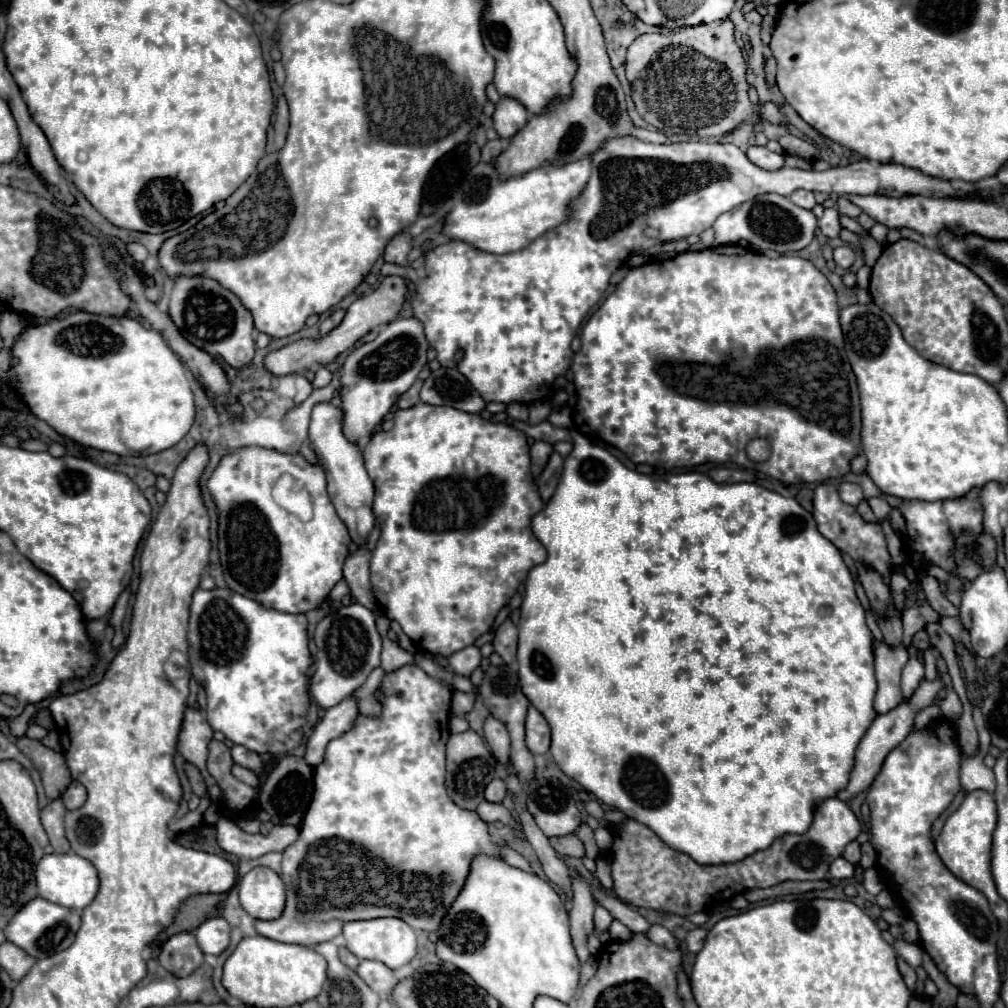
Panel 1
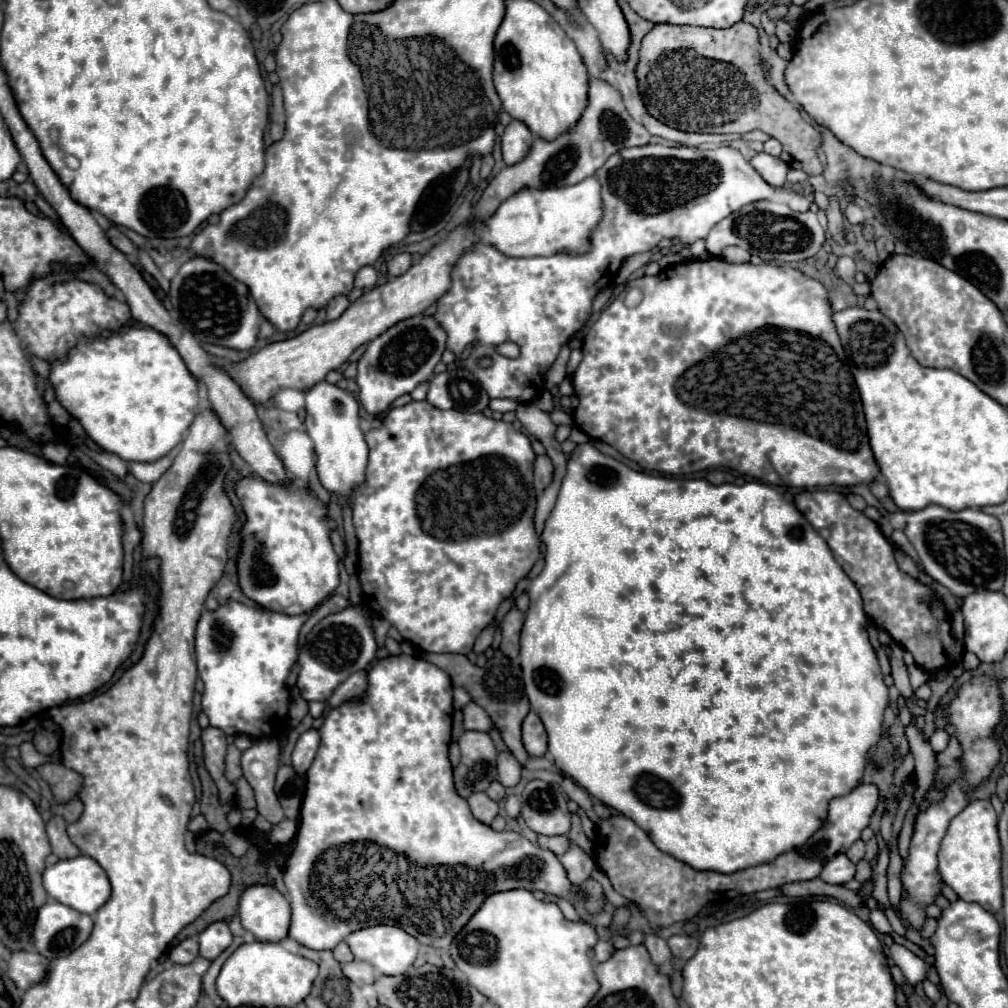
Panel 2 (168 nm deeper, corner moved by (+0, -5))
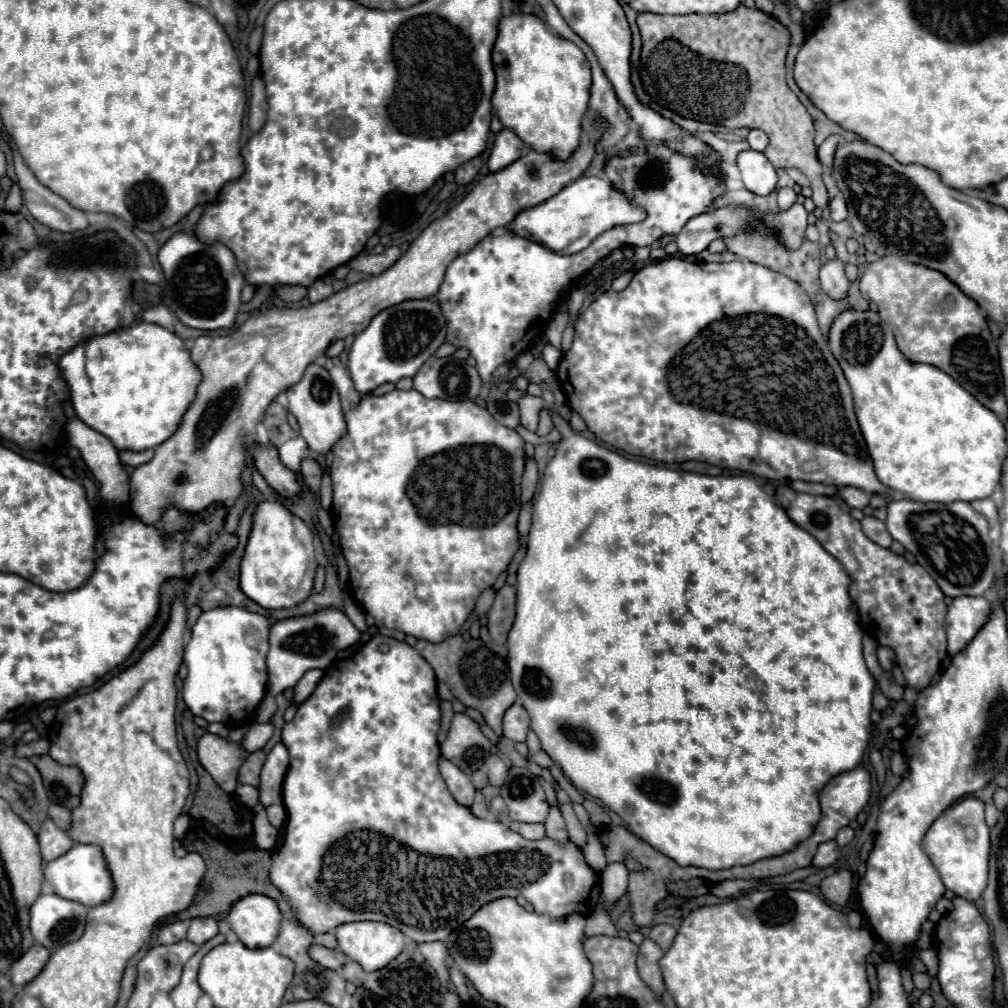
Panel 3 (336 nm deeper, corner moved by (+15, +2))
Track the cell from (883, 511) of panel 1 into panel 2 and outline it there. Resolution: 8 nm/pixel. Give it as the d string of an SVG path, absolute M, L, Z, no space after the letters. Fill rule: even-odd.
M929 505L921 511L895 511L881 517L879 529L885 537L891 537L895 529L905 531L911 545L919 553L927 575L945 585L957 597L967 597L967 593L983 589L1001 591L1003 587L1005 553L1001 525L995 517L983 513L981 509L949 511L939 505ZM947 567L955 571L955 577L947 571Z

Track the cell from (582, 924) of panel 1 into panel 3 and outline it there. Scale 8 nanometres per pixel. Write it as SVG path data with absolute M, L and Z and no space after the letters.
M556 802L554 806L550 806L550 814L548 814L544 826L546 826L546 834L550 838L556 838L558 842L566 842L568 840L566 824L564 824L564 818L560 814L560 802Z

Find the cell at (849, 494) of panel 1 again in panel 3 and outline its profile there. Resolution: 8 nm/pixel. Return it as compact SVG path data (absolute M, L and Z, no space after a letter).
M840 488L838 494L850 508L858 508L858 510L868 506L868 500L870 500L870 496L860 488Z

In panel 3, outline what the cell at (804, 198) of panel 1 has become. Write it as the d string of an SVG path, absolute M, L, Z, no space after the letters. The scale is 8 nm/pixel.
M782 188L778 190L778 206L782 210L788 210L796 202L796 192L792 188Z

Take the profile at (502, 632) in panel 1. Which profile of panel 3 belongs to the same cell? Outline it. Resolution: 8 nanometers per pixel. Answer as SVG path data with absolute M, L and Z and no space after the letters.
M504 584L496 592L496 600L488 612L488 630L494 642L506 644L508 632L514 624L516 616L516 588L512 584Z

